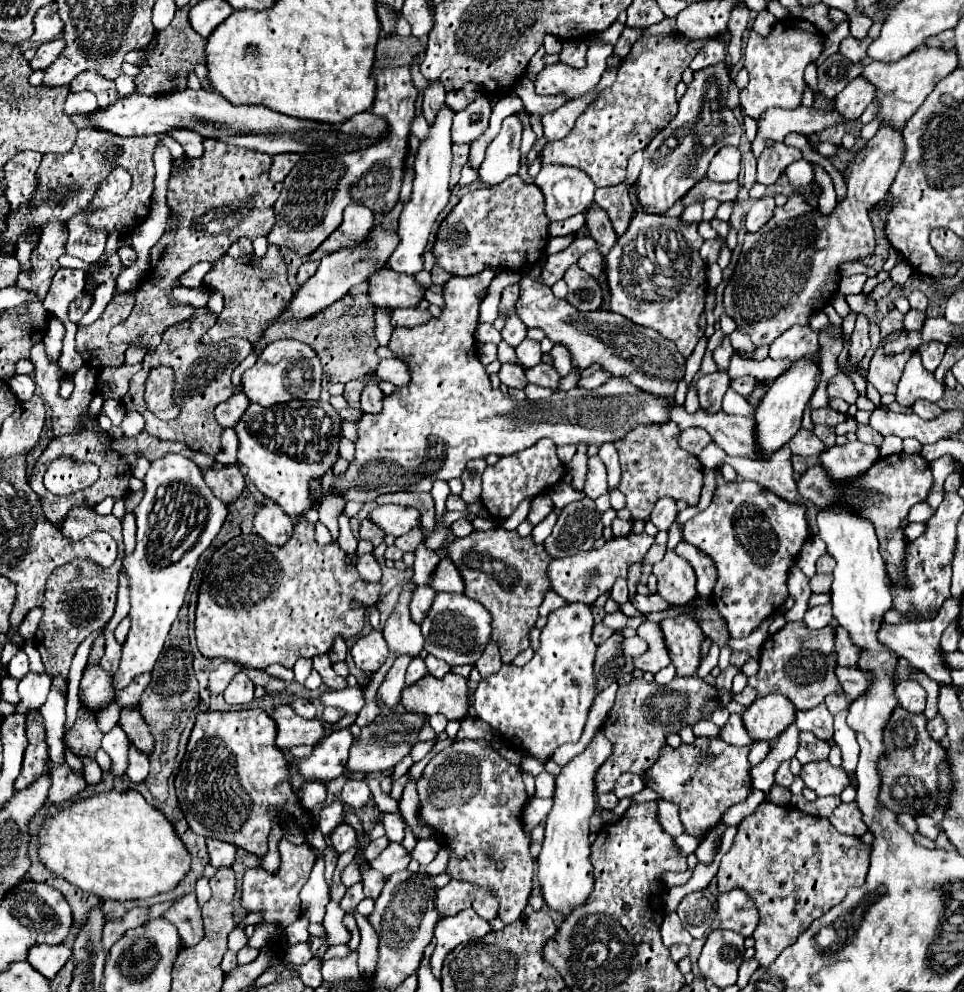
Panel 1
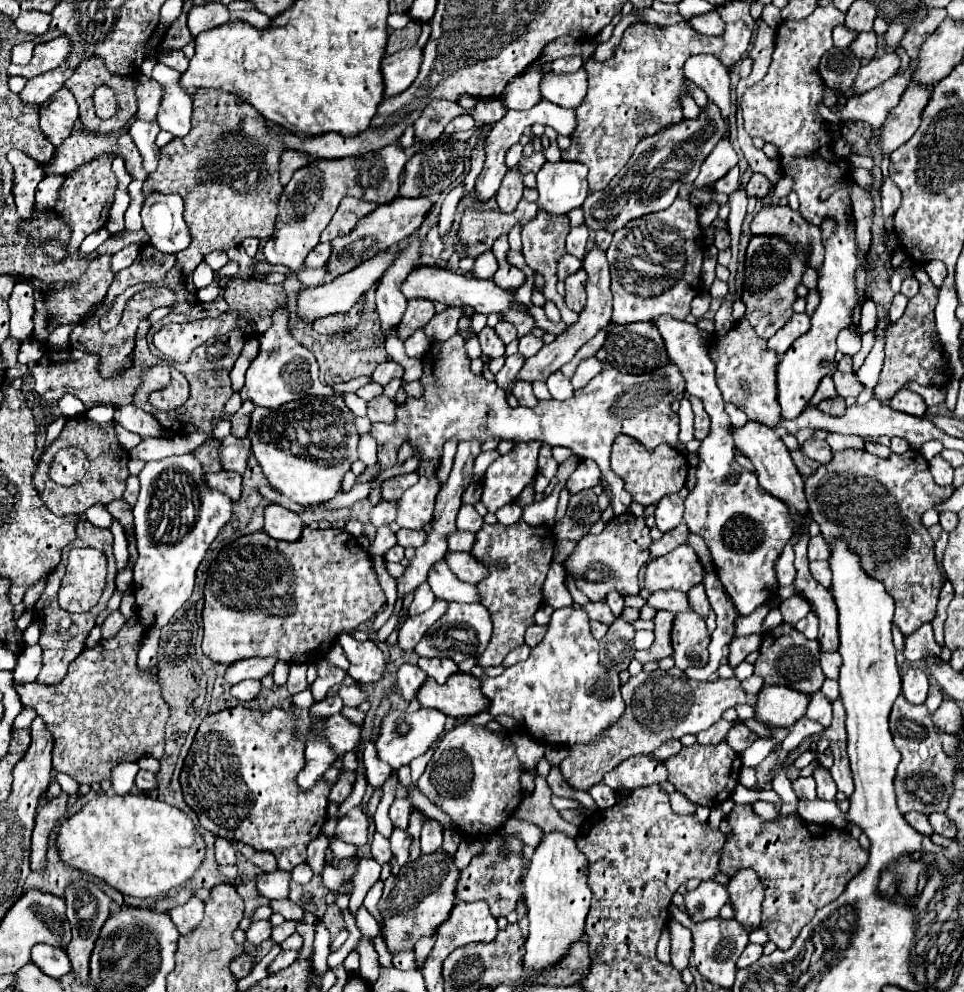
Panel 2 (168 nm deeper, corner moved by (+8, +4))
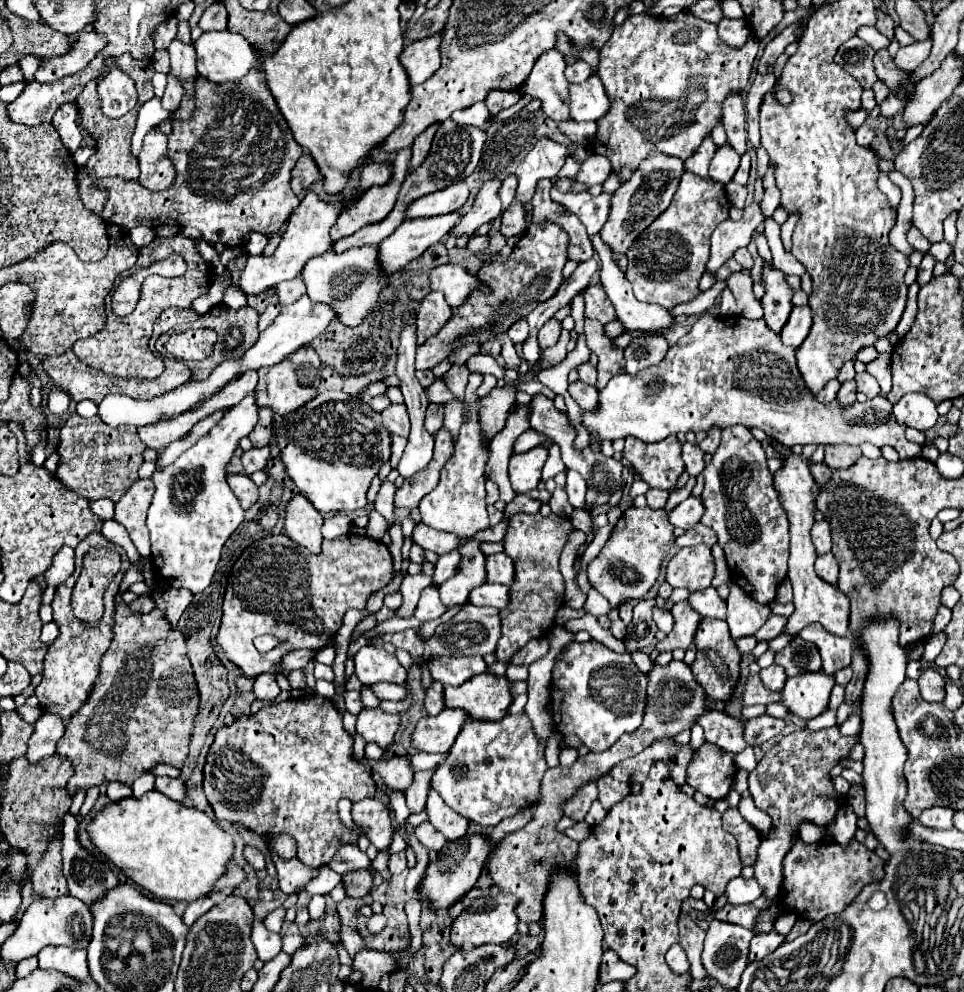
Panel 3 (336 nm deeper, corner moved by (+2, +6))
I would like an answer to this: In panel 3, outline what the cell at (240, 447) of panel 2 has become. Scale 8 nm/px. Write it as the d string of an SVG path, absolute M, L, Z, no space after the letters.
M252 447L252 449L244 451L244 453L242 453L244 473L246 473L246 475L252 475L252 473L256 473L256 471L262 471L264 465L266 465L268 455L270 455L270 449L268 449L268 447L260 447L260 449Z

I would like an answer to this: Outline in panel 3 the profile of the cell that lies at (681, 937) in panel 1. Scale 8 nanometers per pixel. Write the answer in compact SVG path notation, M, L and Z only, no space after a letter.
M672 945L666 953L666 963L674 973L688 973L688 959L680 945Z

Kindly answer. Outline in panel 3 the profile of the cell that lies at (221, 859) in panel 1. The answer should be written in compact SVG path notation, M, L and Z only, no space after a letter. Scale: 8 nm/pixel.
M244 847L244 859L254 869L264 869L264 855L256 847Z

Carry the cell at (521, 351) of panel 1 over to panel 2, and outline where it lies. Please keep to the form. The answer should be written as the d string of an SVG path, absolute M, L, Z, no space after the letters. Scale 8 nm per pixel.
M528 333L528 335L524 335L524 337L520 339L520 353L528 359L528 357L536 355L536 353L542 349L542 345L544 345L544 341L542 341L540 337Z

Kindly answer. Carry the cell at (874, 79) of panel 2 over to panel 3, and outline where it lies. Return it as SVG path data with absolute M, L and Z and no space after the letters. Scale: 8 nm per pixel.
M930 39L928 41L922 41L922 43L912 43L908 47L900 47L896 57L894 57L894 63L896 67L900 67L902 71L914 71L930 53Z

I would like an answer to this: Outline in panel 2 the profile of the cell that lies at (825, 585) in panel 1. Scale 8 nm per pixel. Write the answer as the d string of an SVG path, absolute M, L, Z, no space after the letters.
M814 561L814 563L810 563L810 573L812 573L812 577L820 585L824 585L826 589L830 589L830 585L832 585L832 573L830 573L830 567L828 567L828 561Z

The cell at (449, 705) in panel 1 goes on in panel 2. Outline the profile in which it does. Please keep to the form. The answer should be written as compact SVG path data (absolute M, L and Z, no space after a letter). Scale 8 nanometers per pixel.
M456 673L446 685L428 679L418 691L418 701L422 707L438 709L454 719L474 717L490 705L482 693L482 681L470 673Z

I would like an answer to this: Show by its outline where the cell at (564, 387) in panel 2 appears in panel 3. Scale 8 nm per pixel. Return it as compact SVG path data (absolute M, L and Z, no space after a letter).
M582 381L570 383L568 385L568 393L586 411L592 411L596 407L596 403L598 403L598 389L592 387L592 385L586 385Z

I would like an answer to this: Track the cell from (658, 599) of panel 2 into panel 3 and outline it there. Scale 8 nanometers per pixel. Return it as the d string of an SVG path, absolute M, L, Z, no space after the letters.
M708 587L704 591L694 591L688 597L688 603L696 613L702 617L716 617L716 619L726 619L726 603L718 597L714 587Z

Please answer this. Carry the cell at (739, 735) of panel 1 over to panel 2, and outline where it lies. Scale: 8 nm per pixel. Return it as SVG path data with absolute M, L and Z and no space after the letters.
M738 723L734 729L730 729L728 737L726 737L726 743L736 751L736 753L742 753L746 747L750 747L754 741L758 739L758 735L754 731L750 731L746 725Z

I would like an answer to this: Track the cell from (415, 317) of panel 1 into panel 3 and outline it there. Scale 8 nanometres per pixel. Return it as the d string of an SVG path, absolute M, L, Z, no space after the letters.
M432 291L428 293L422 301L420 301L420 309L416 313L416 339L418 345L422 345L428 337L436 335L436 331L440 331L446 321L452 317L452 309L446 303L444 295L440 295L440 291Z

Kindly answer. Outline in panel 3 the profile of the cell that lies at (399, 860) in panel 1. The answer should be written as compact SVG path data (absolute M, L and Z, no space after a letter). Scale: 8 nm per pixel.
M422 823L422 825L418 825L418 827L414 829L414 835L416 835L416 839L418 839L424 847L434 849L434 851L440 851L442 845L446 843L444 835L440 835L430 823Z

